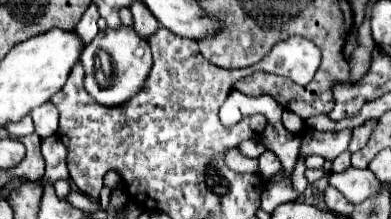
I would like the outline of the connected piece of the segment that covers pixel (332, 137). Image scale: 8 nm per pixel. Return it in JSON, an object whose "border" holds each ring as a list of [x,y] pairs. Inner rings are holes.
{"border":[[[306,130],[306,136],[302,138],[302,152],[304,154],[320,154],[322,158],[334,160],[338,154],[342,154],[348,148],[348,142],[352,138],[350,130],[330,130],[330,132],[316,132]]]}

